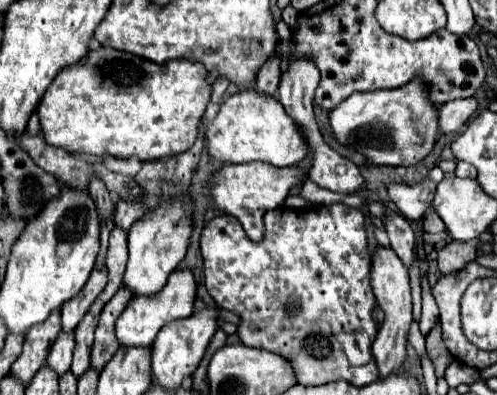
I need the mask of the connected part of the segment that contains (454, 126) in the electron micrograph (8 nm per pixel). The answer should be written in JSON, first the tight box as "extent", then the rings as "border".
{"extent":[439,97,479,133],"border":[[[475,97],[469,99],[453,99],[445,105],[439,107],[439,131],[441,133],[451,133],[459,131],[467,119],[477,111],[479,103]]]}

